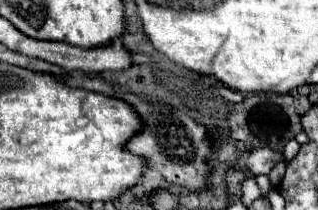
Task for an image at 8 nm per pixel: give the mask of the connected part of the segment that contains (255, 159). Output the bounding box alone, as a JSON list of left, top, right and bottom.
[247,147,285,175]

